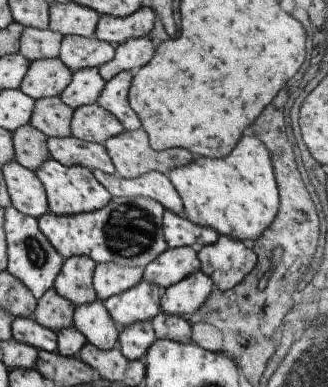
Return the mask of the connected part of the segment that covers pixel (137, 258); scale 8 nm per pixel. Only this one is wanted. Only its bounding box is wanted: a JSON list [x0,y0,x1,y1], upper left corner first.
[38,197,167,268]

